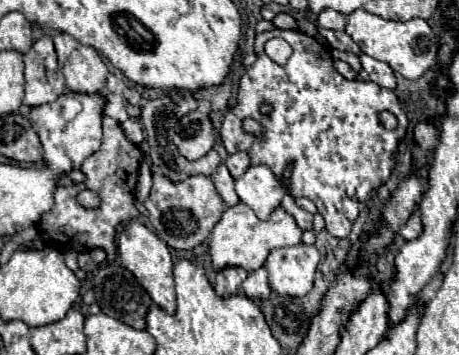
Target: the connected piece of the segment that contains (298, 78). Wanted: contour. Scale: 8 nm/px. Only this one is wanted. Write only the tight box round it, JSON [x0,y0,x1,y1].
[220,29,408,237]

